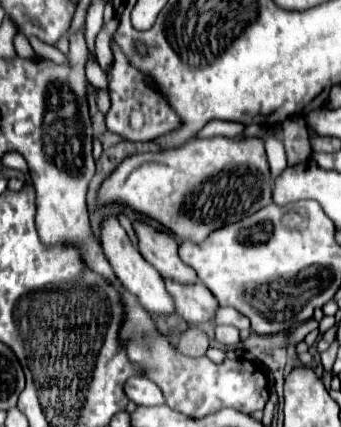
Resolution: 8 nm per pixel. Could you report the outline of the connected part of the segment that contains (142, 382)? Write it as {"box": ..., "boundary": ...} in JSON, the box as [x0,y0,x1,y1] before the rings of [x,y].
{"box":[125,377,163,405],"boundary":[[[129,377],[125,383],[125,395],[137,405],[163,405],[161,389],[147,377]]]}

